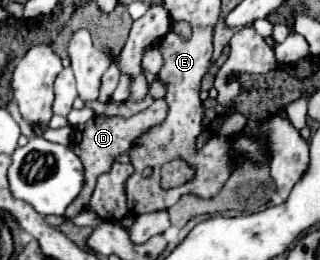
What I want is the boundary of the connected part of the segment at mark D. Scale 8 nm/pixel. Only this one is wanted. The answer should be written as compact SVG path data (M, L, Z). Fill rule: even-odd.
M154 100L150 108L146 108L144 112L132 116L132 118L120 118L120 116L112 116L112 118L106 118L106 116L94 116L92 120L88 120L84 126L76 128L74 130L74 142L72 142L72 148L74 152L78 154L78 158L82 158L82 164L84 164L84 170L86 170L86 186L82 190L82 194L68 206L66 210L66 220L72 220L74 216L78 216L80 212L84 212L88 208L88 202L90 202L90 196L94 192L94 186L96 186L96 180L100 174L108 172L116 160L116 156L120 154L126 154L134 140L138 140L142 134L146 134L152 126L158 126L166 120L166 114L168 114L168 106L166 106L166 100Z

